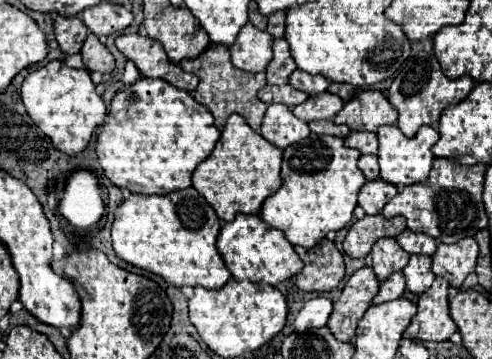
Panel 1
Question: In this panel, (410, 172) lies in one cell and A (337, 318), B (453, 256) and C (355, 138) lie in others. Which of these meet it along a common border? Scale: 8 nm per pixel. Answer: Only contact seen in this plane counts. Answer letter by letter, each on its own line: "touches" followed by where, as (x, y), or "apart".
A: apart
B: apart
C: touches (378, 143)

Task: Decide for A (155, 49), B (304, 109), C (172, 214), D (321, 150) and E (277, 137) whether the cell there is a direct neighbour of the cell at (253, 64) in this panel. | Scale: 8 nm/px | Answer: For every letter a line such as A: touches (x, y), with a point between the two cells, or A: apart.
A: apart
B: apart
C: apart
D: apart
E: apart

